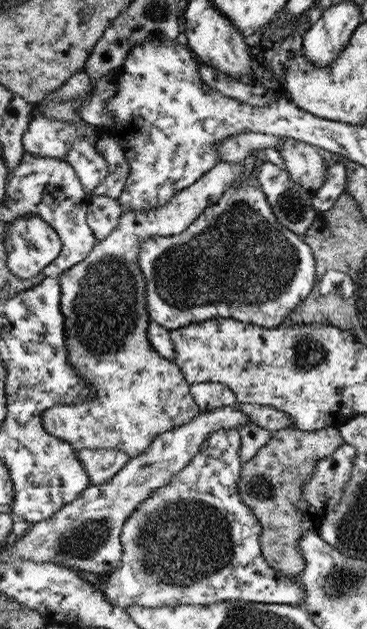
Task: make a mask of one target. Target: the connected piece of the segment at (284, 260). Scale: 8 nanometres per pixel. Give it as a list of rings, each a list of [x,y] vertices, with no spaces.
[[[235,186],[227,190],[216,204],[206,210],[204,215],[199,216],[192,224],[189,224],[188,230],[174,236],[154,236],[144,240],[139,246],[139,266],[147,284],[146,308],[148,309],[149,317],[153,322],[164,326],[170,332],[190,326],[190,324],[198,324],[204,322],[204,320],[212,320],[214,318],[238,320],[245,324],[254,324],[260,328],[270,330],[280,328],[282,324],[289,322],[290,314],[294,312],[294,308],[297,308],[302,303],[302,300],[310,296],[310,292],[313,291],[313,286],[317,282],[317,268],[314,267],[315,262],[312,256],[312,249],[310,249],[308,244],[304,243],[304,235],[298,235],[289,228],[282,226],[282,223],[274,216],[268,197],[260,188]]]

